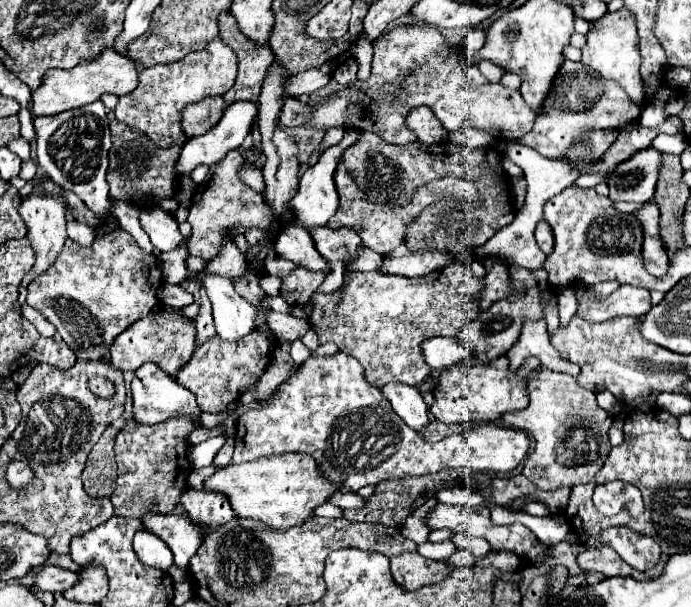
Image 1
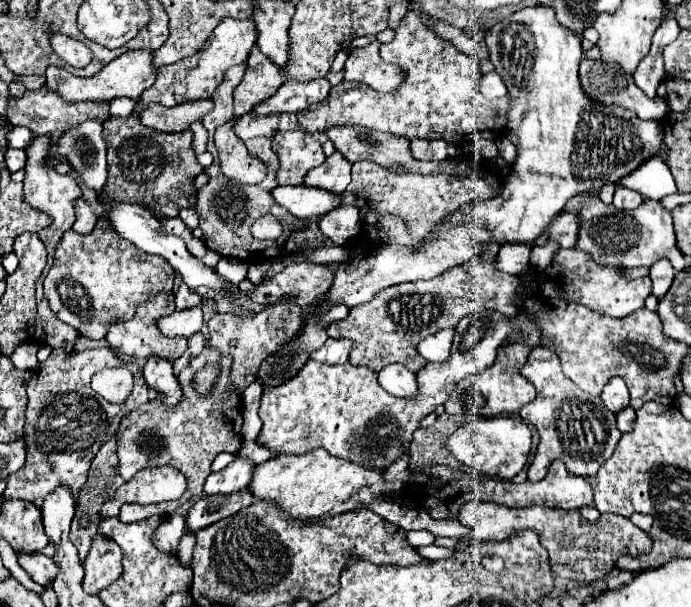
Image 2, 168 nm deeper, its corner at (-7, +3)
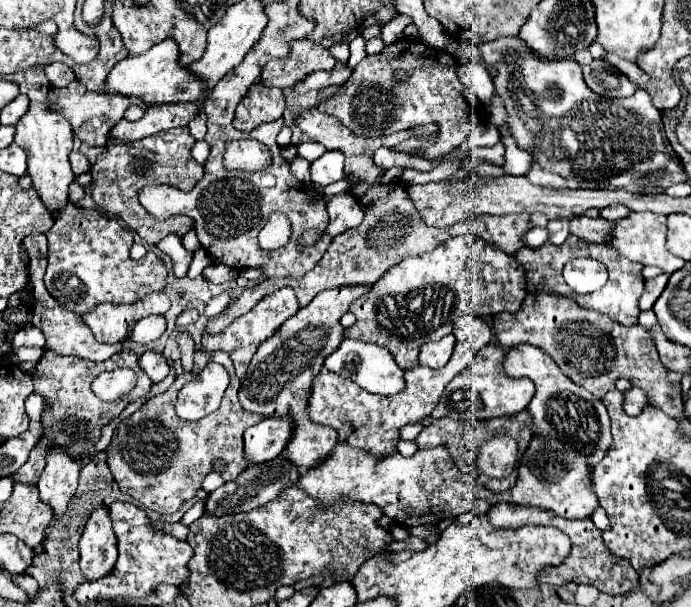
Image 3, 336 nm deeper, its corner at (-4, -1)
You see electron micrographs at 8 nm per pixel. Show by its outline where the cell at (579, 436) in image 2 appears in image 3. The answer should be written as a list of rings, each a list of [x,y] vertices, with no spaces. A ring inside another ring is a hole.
[[[518,345],[506,353],[504,369],[508,375],[528,377],[536,385],[534,399],[528,405],[534,437],[552,435],[554,439],[568,443],[574,451],[584,453],[586,457],[590,457],[596,449],[602,449],[602,451],[610,449],[612,445],[610,417],[606,413],[604,403],[596,399],[592,393],[588,393],[586,389],[574,385],[568,377],[564,377],[548,353],[532,345]]]

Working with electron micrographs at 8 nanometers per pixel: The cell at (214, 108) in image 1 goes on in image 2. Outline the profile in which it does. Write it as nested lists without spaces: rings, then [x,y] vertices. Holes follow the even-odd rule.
[[[187,101],[185,105],[163,107],[163,105],[149,105],[139,113],[139,121],[145,127],[153,127],[157,131],[185,131],[193,121],[201,121],[209,109],[213,109],[213,101]]]

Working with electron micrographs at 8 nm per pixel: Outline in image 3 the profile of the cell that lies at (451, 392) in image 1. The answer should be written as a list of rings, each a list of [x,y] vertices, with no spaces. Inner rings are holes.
[[[488,345],[480,349],[474,363],[456,375],[444,389],[444,399],[432,411],[432,417],[452,417],[452,419],[466,419],[466,421],[486,421],[492,417],[506,417],[520,413],[528,407],[534,397],[534,383],[530,379],[514,379],[508,377],[502,363],[506,353],[500,345]]]

